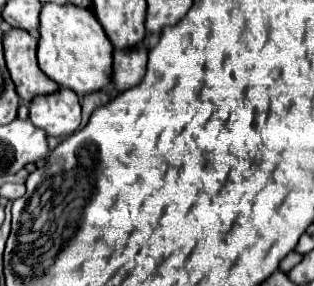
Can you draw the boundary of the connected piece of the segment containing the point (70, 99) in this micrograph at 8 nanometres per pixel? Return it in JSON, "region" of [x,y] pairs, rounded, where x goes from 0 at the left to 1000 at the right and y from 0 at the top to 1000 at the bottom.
{"region":[[[223,311],[96,353],[96,423],[146,458],[153,479],[217,479],[255,444],[248,332]]]}

